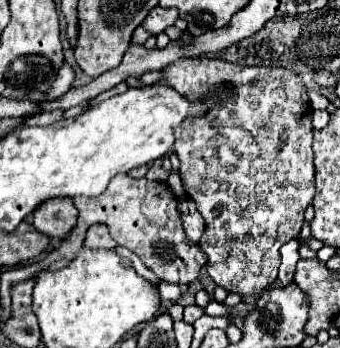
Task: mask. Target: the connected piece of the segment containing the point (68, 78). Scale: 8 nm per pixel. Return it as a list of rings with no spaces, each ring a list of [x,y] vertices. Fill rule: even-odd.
[[[65,63],[65,67],[61,67],[61,71],[57,73],[57,79],[55,79],[53,87],[51,87],[47,93],[39,93],[39,91],[33,91],[33,93],[29,93],[29,99],[31,99],[31,101],[57,99],[57,97],[61,97],[63,93],[67,93],[67,91],[69,91],[69,87],[71,87],[73,79],[75,79],[75,73],[73,73],[73,69],[71,69],[71,67]]]

